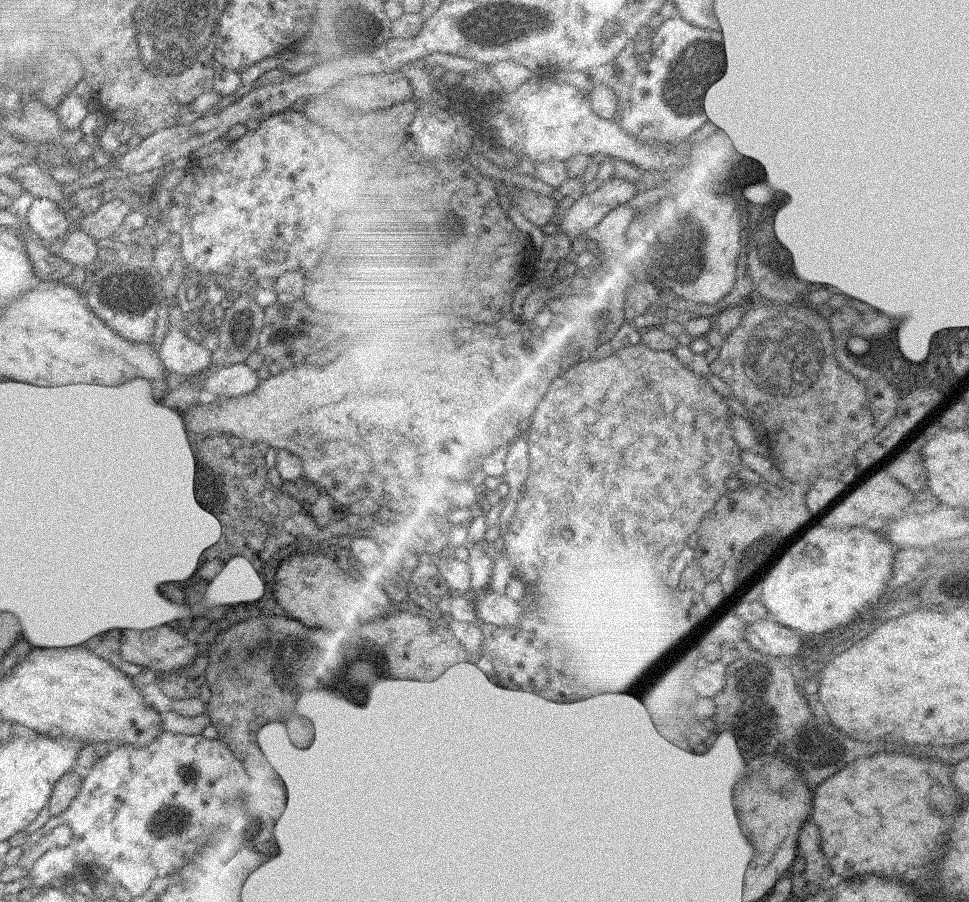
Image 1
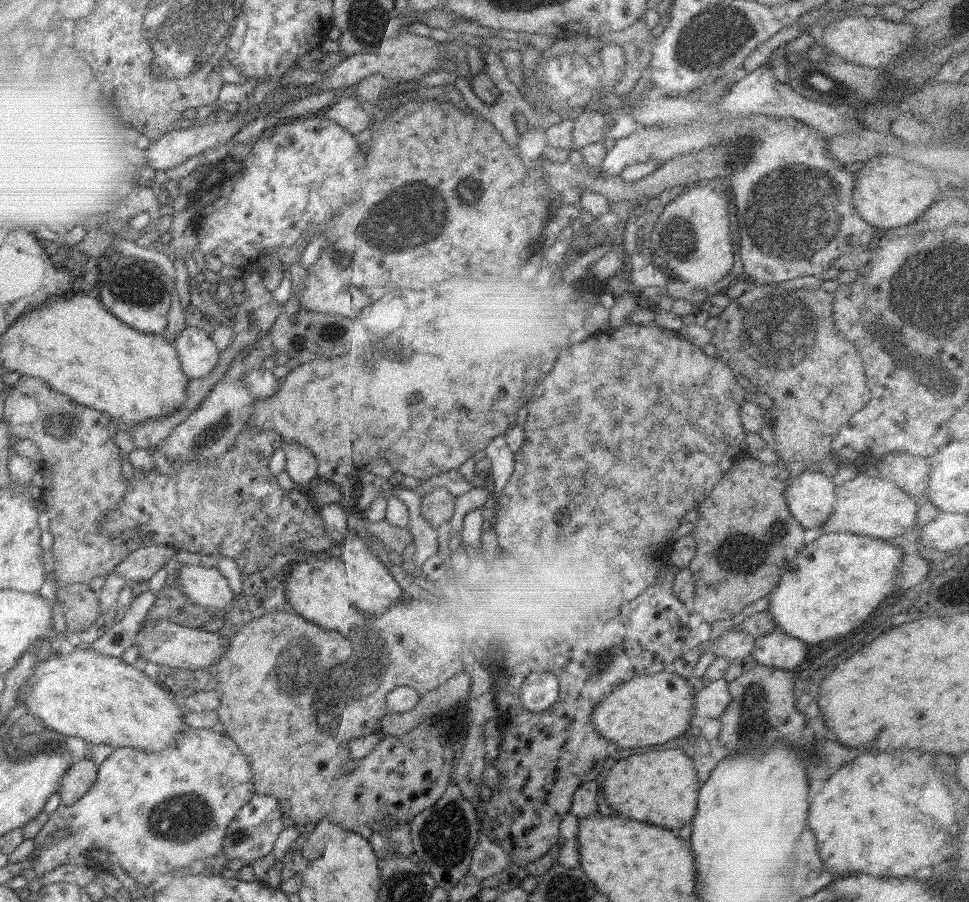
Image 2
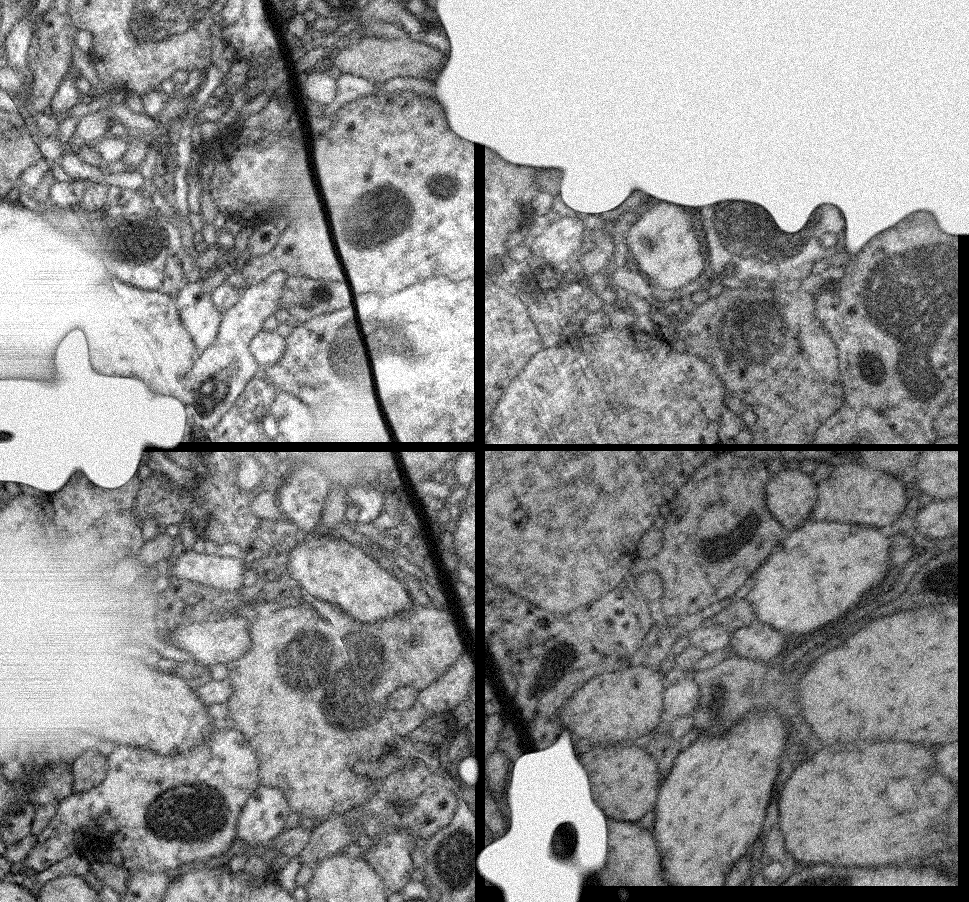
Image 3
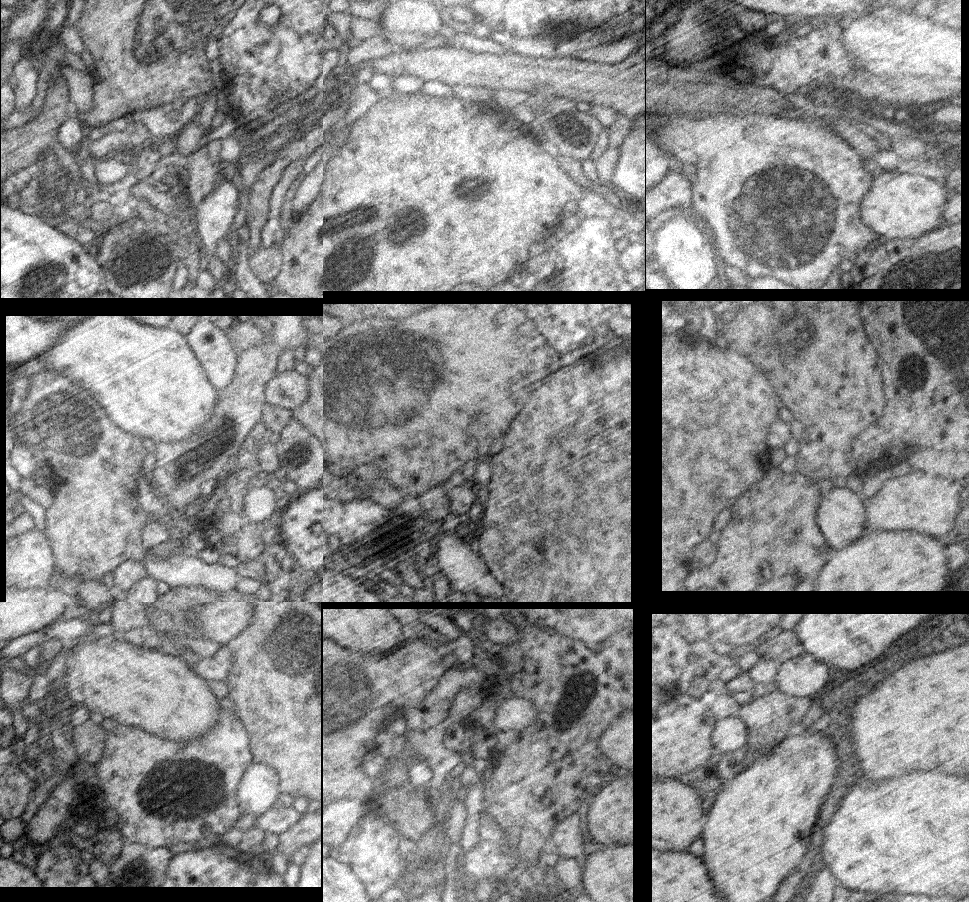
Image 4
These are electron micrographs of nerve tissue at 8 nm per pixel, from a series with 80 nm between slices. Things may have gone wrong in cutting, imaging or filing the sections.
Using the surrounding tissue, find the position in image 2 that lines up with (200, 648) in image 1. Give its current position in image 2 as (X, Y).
(209, 643)

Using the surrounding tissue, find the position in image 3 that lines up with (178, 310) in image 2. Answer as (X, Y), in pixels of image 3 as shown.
(175, 269)

